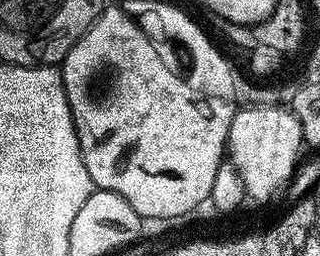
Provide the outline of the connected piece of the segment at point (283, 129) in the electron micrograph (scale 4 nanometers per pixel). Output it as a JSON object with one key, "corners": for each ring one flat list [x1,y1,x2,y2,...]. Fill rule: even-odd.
{"corners":[[246,104,238,108,233,115,229,128,227,153,232,164,237,166,237,173,243,179,246,194,257,201,273,197,277,189,294,180,298,168,297,156,301,153,303,138,299,119,292,108,280,109,280,104]]}

